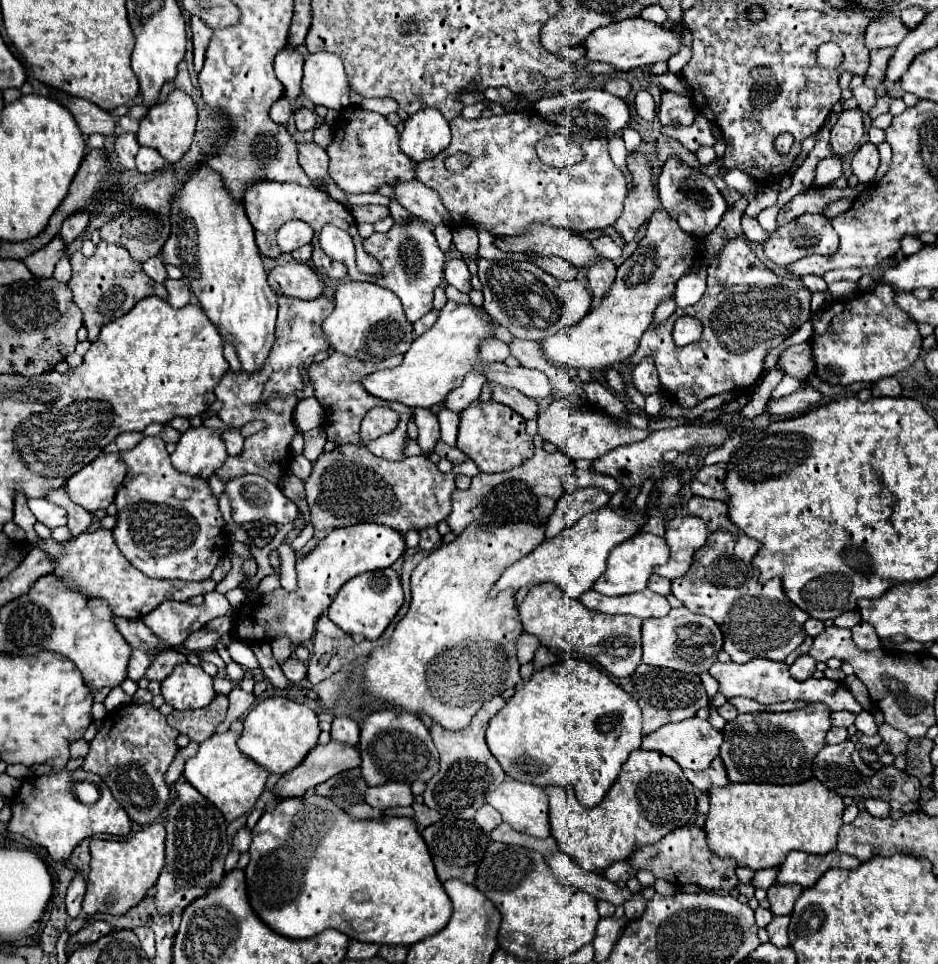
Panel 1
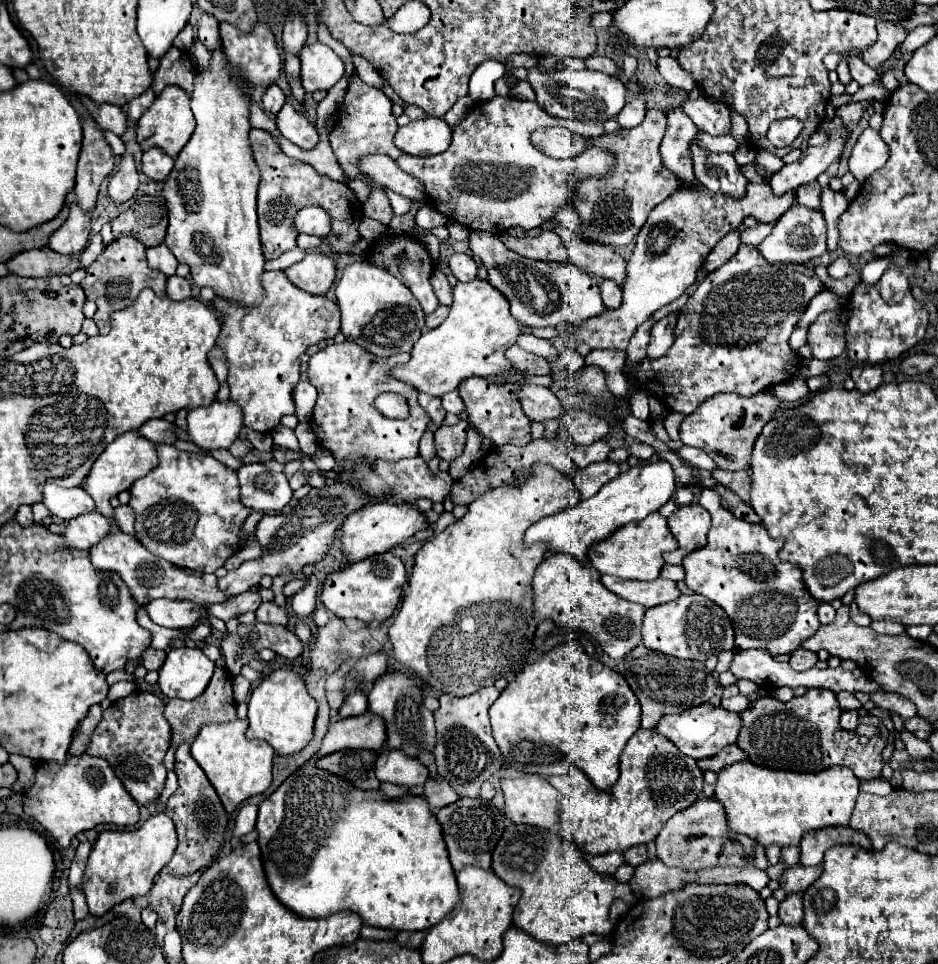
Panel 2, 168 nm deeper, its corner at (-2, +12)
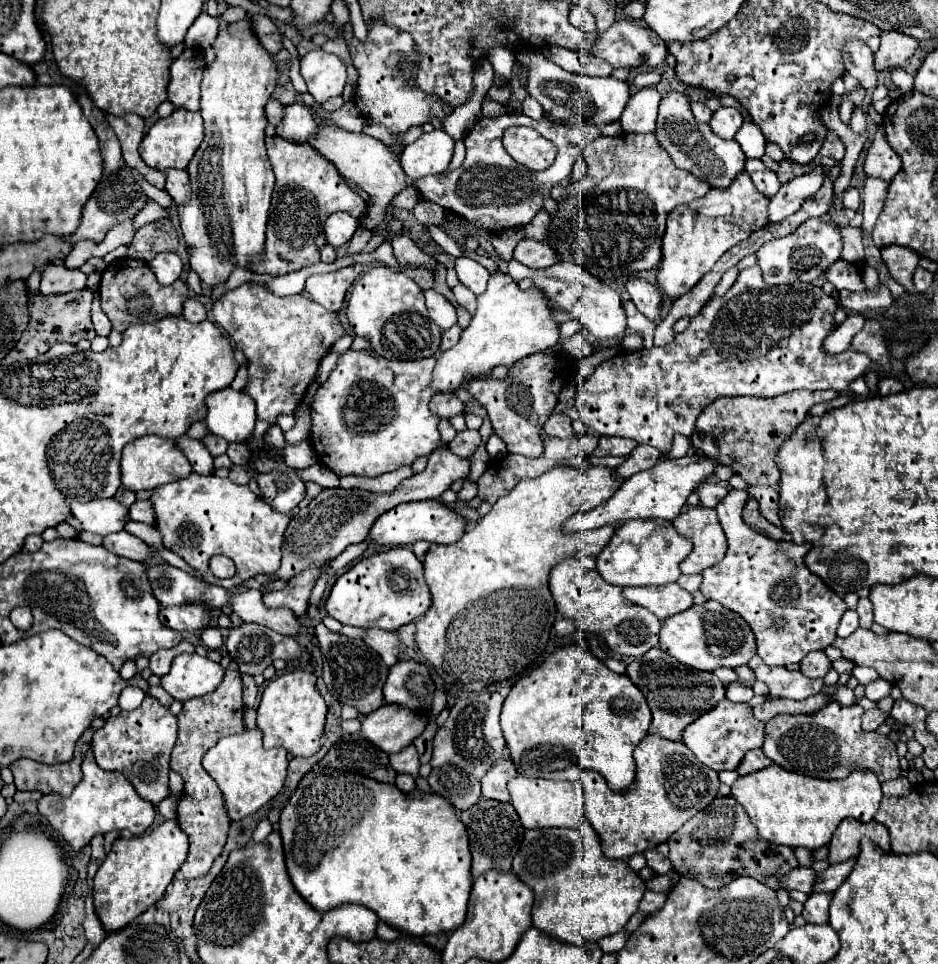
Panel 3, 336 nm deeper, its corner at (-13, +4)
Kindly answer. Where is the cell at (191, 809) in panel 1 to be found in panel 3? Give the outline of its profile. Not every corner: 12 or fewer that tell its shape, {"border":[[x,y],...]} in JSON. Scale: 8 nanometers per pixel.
{"border":[[240,672],[184,702],[170,768],[186,780],[178,824],[190,838],[184,878],[208,874],[226,844],[222,792],[202,766],[240,734]]}

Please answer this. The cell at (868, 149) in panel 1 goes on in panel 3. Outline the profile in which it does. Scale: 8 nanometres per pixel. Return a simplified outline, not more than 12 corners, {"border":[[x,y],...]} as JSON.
{"border":[[884,128],[866,152],[866,176],[890,182],[900,156],[890,148]]}

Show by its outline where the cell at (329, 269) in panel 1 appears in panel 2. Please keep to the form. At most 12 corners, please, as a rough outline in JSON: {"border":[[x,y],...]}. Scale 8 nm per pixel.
{"border":[[251,130],[261,170],[259,228],[267,260],[297,246],[295,214],[331,214],[329,244],[359,242],[363,210],[347,184],[283,154]]}

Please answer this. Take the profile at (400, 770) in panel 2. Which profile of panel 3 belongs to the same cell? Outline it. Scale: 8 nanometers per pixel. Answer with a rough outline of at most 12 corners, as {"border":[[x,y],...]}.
{"border":[[414,746],[390,754],[398,774],[418,778],[418,752]]}

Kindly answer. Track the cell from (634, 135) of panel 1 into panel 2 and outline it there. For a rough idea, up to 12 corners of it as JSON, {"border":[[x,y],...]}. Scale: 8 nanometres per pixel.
{"border":[[643,92],[617,114],[621,128],[635,128],[647,112]]}

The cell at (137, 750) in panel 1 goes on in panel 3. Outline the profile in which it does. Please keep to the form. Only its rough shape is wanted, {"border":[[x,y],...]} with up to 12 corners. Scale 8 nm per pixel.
{"border":[[146,696],[94,732],[102,770],[170,796],[176,716]]}

